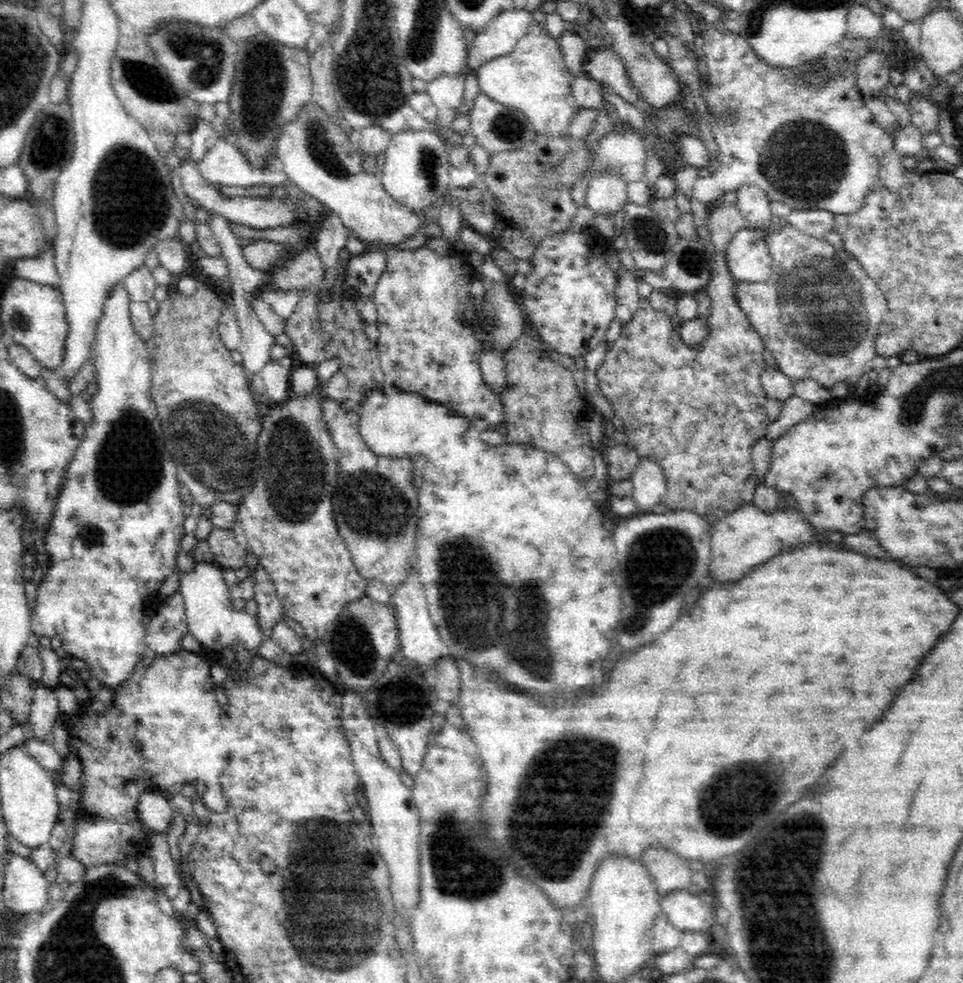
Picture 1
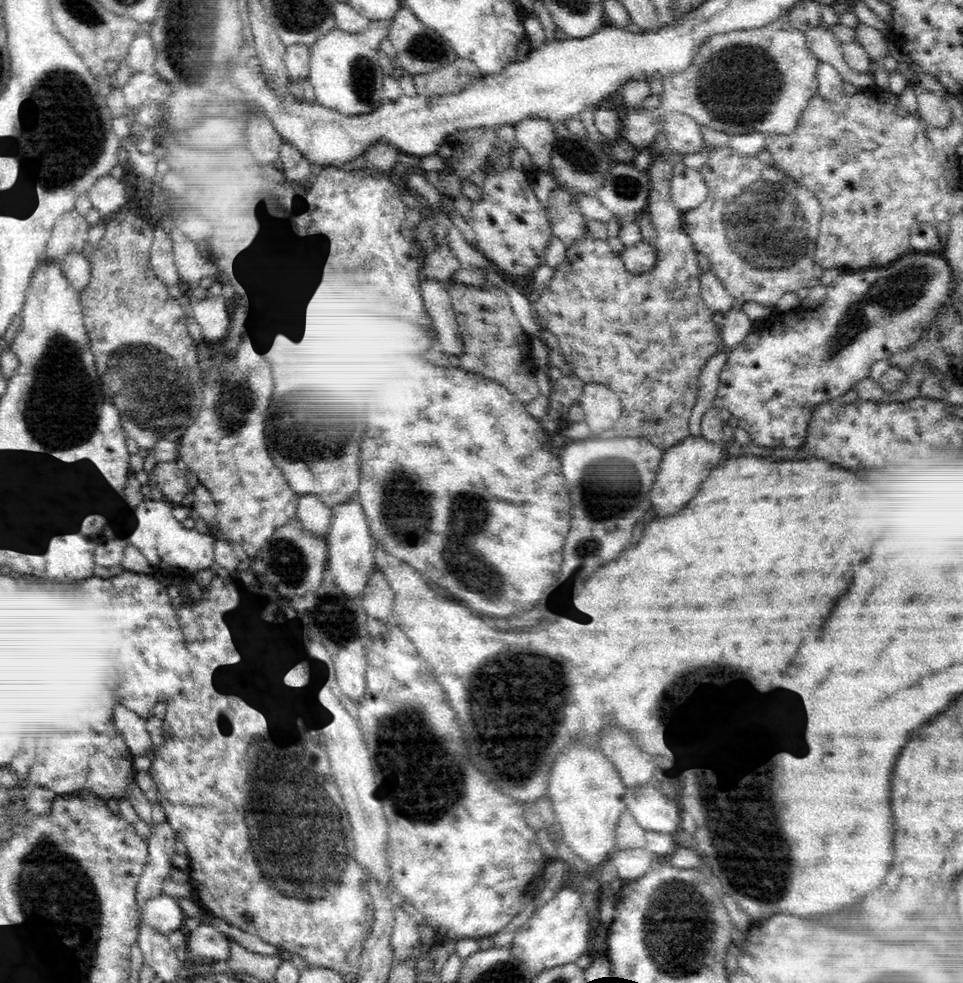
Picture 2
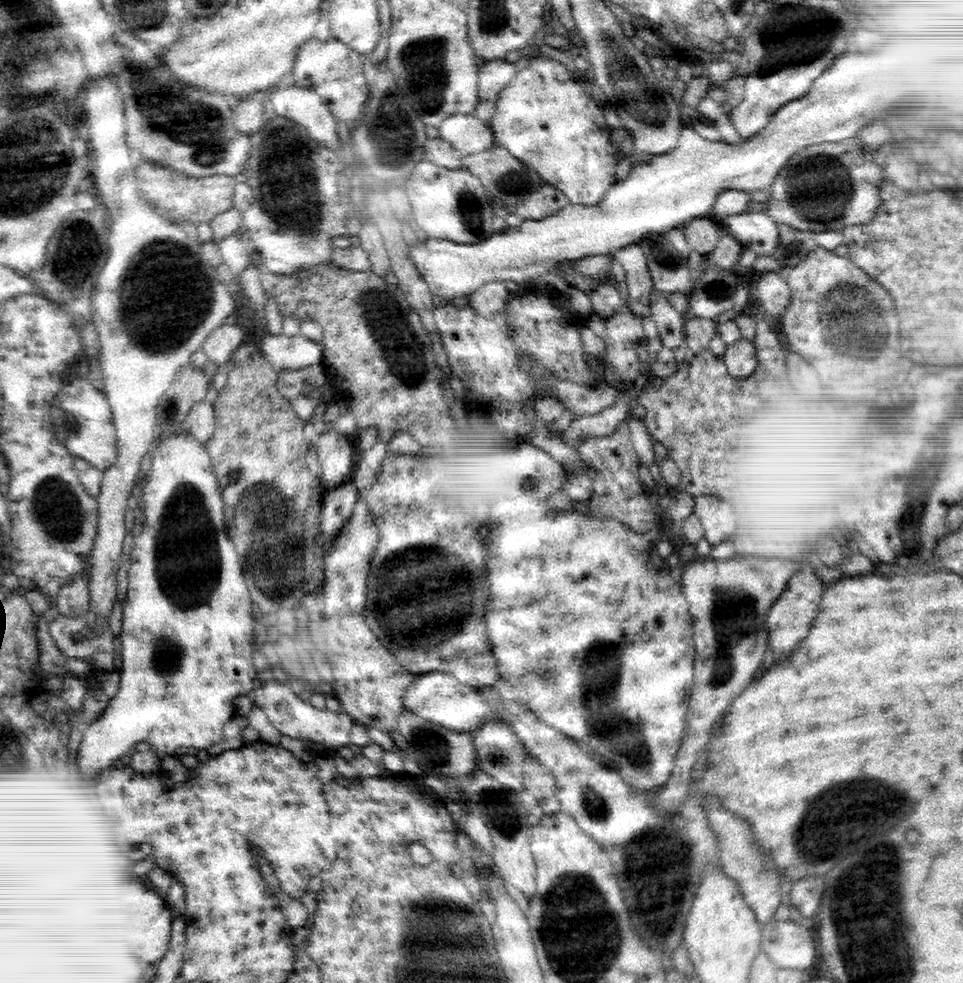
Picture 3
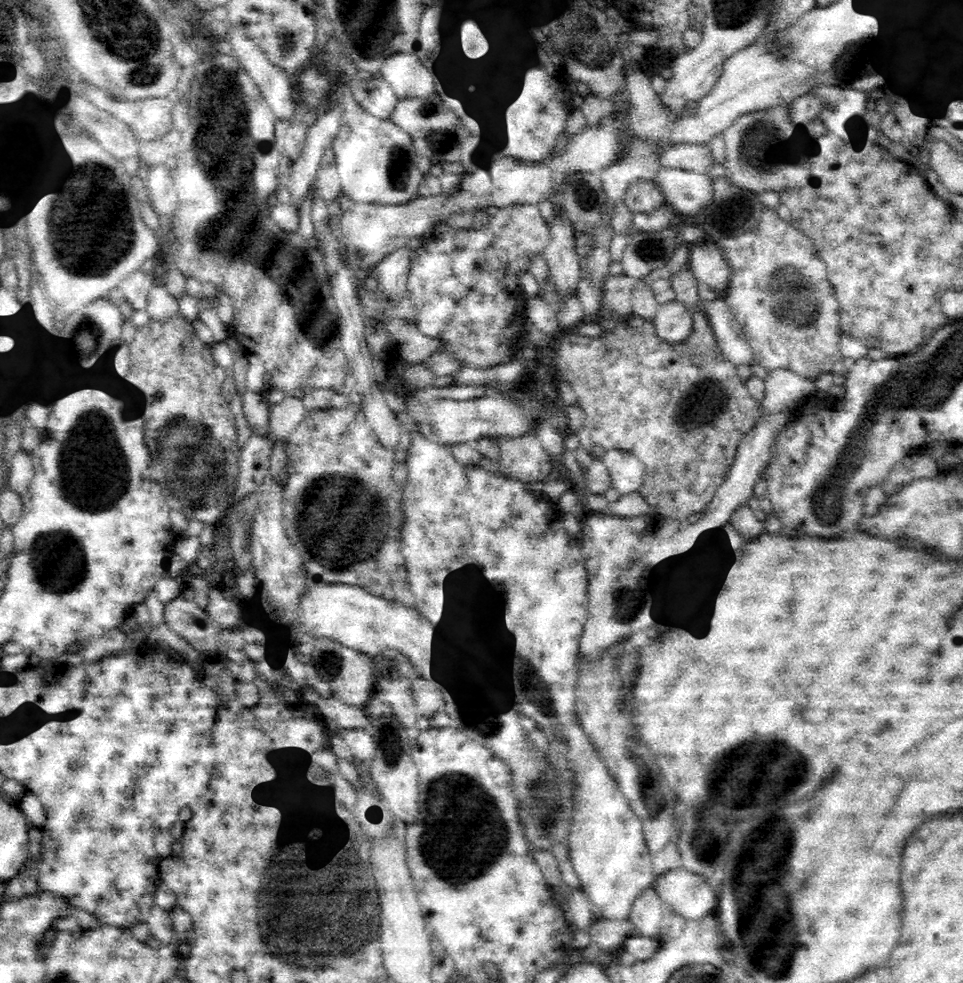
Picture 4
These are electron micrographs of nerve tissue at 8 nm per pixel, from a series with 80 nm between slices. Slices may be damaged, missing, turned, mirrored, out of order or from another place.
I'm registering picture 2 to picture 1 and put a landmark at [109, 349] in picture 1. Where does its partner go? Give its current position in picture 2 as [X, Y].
[39, 293]

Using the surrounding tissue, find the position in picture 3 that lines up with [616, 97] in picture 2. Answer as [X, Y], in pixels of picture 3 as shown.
[705, 205]

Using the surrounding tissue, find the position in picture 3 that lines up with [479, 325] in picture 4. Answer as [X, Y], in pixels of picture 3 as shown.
[569, 375]

